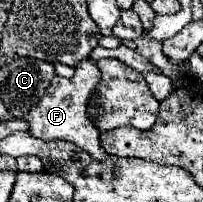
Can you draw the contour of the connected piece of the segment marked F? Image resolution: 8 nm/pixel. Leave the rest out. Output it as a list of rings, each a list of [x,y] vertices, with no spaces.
[[[92,59],[80,61],[76,65],[76,73],[72,79],[64,79],[64,77],[56,75],[52,79],[50,87],[46,89],[46,95],[40,99],[40,103],[24,115],[24,121],[30,127],[28,133],[36,139],[42,139],[42,141],[54,141],[54,139],[72,141],[74,145],[78,145],[80,149],[90,153],[92,159],[96,159],[96,161],[108,159],[108,153],[104,151],[104,147],[100,145],[100,139],[98,139],[100,133],[96,131],[90,117],[86,115],[88,97],[94,93],[98,81],[100,81],[100,69],[98,69],[96,61],[92,61]]]

